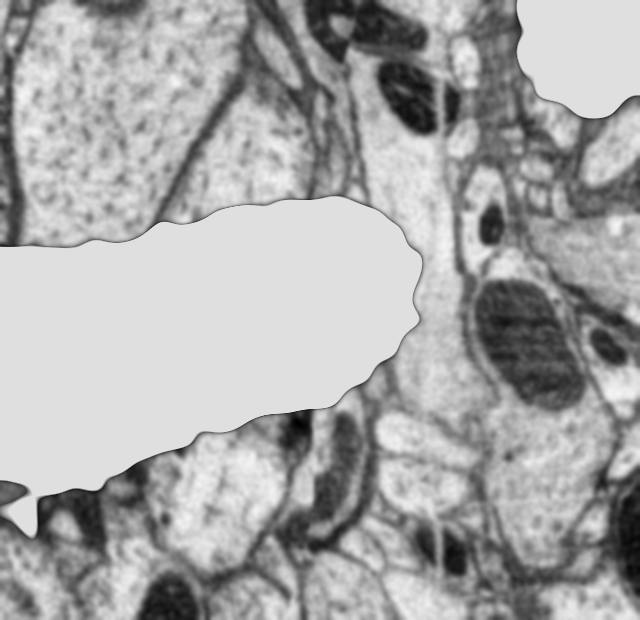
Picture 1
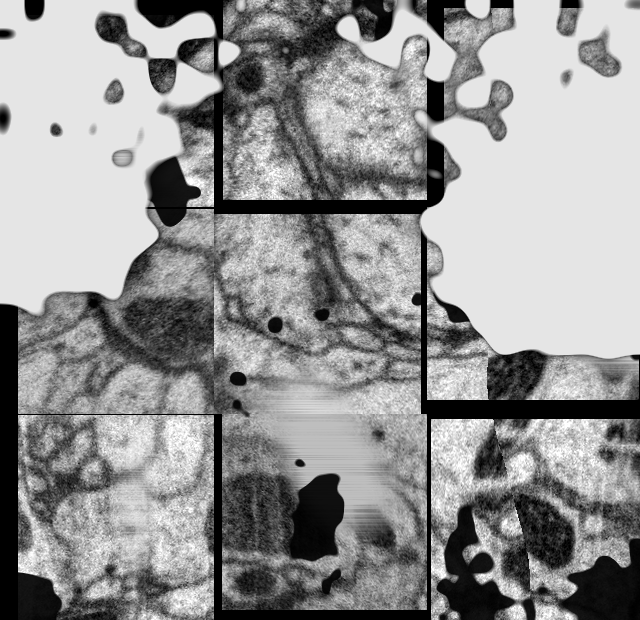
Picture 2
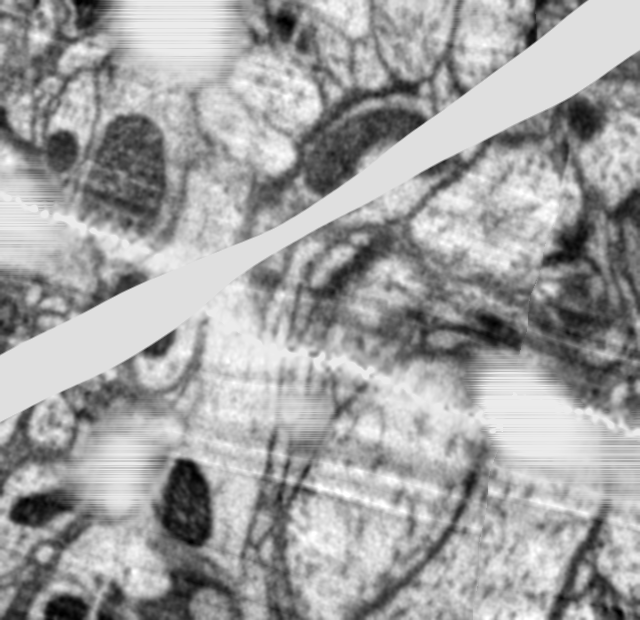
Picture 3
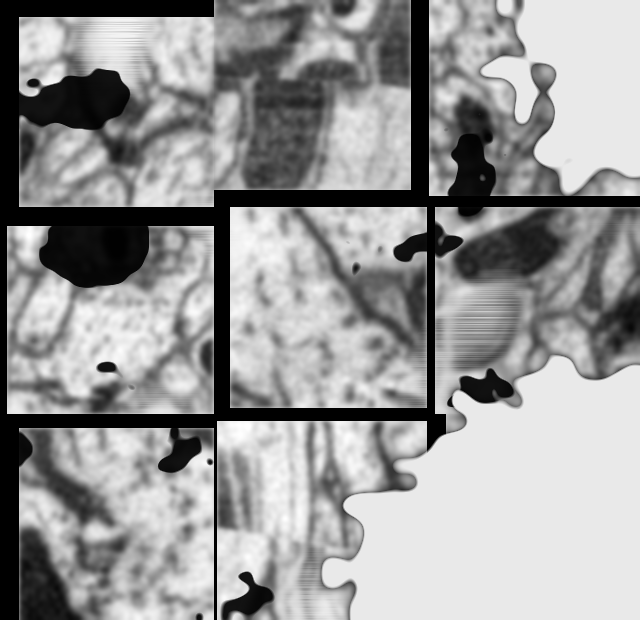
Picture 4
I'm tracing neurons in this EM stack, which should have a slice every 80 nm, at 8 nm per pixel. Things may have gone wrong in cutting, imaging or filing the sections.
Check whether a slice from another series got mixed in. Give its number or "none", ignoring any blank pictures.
none

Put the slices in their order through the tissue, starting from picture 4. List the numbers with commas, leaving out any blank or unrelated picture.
4, 1, 3, 2

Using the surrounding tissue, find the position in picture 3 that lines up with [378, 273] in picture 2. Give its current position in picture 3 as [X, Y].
[381, 430]

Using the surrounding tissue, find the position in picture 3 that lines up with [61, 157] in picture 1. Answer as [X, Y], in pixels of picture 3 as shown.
[509, 593]

